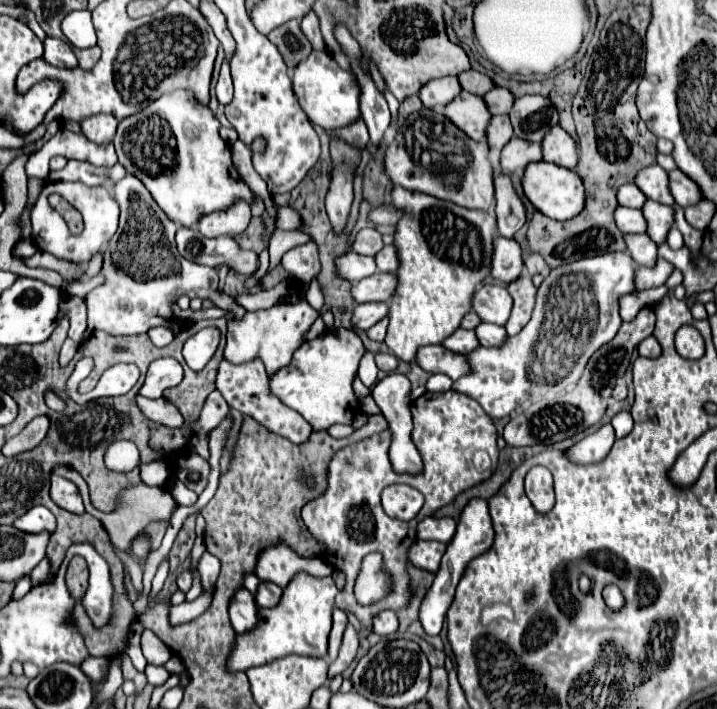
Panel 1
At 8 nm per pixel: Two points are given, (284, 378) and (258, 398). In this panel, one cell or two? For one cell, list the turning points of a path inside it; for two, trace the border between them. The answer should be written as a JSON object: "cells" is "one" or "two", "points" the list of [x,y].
{"cells":"two","points":[[269,377],[269,393],[272,393],[273,397],[277,398],[277,401],[283,402],[288,408],[296,410],[312,426]]}

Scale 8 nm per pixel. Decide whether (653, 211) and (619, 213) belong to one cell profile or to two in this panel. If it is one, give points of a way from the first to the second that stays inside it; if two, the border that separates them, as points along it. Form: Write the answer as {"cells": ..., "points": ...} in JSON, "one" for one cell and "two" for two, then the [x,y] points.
{"cells":"two","points":[[641,209],[641,213],[644,215],[645,218],[645,233]]}

